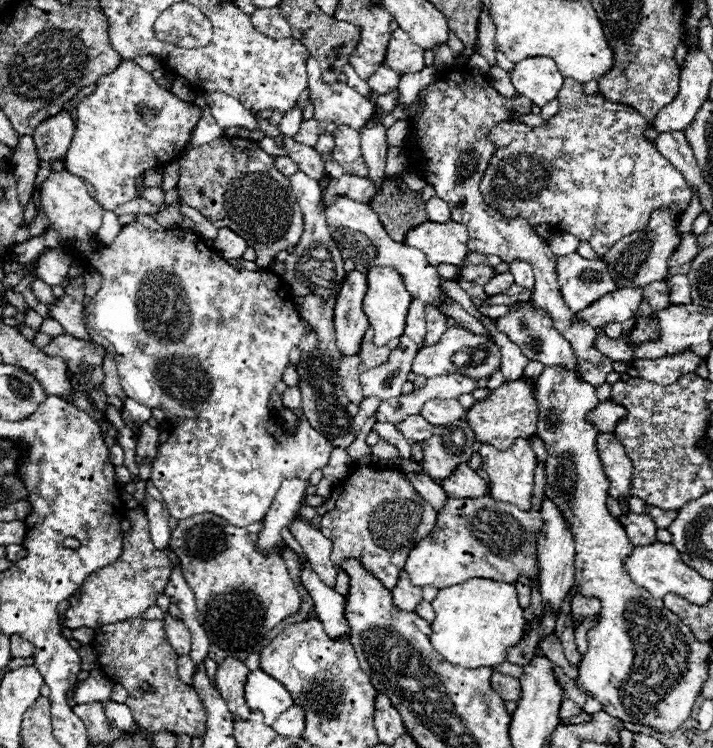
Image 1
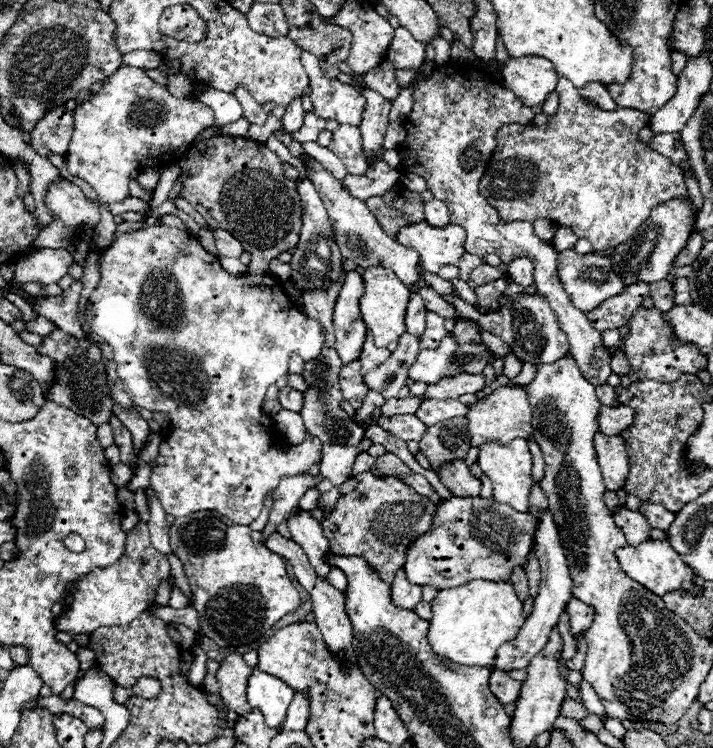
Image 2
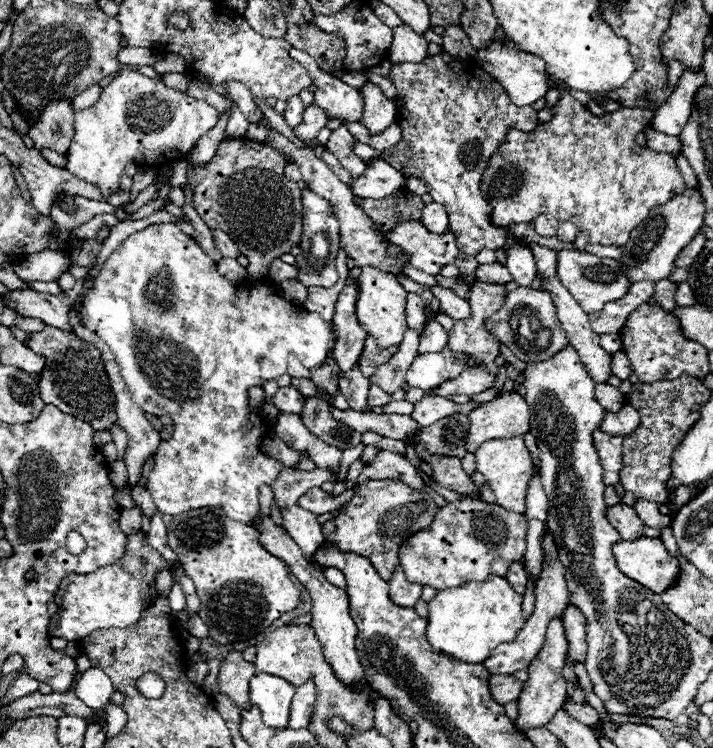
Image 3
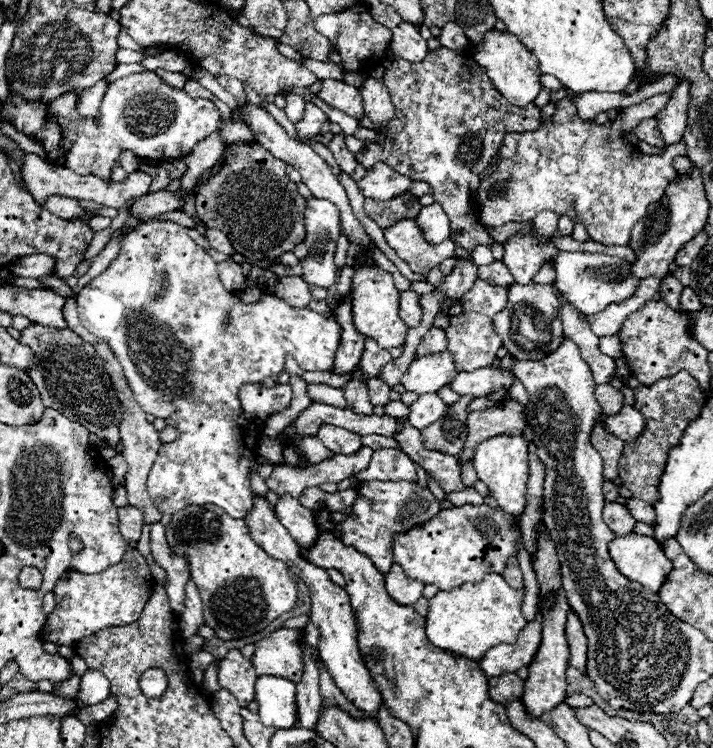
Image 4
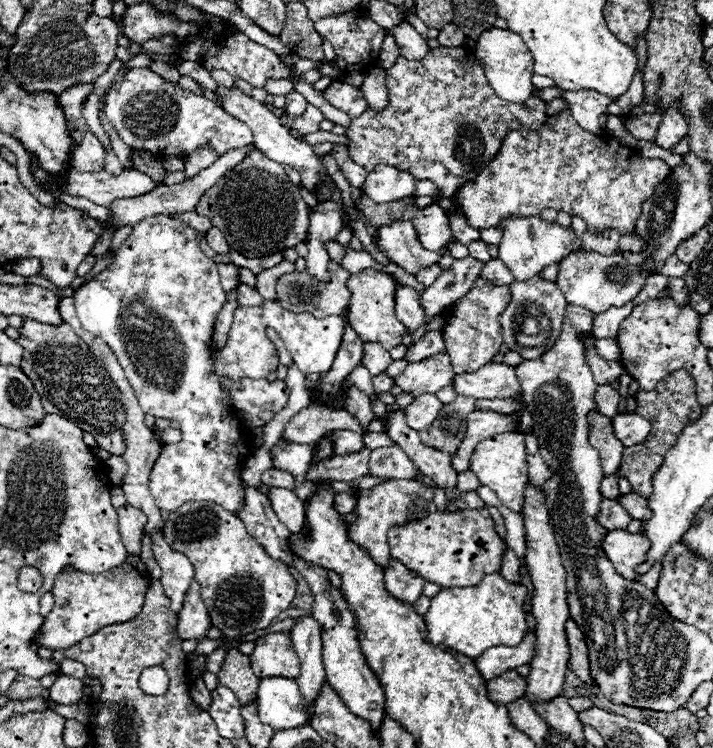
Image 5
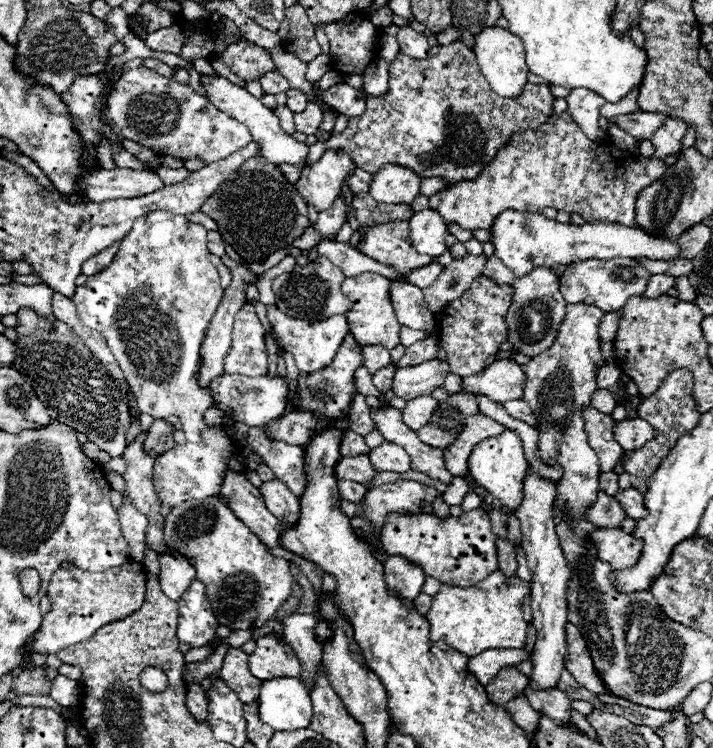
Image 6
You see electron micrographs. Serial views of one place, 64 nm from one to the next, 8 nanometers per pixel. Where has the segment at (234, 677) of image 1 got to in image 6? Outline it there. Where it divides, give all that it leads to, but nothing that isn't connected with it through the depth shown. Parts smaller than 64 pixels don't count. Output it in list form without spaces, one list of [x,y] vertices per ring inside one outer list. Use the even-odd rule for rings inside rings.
[[[238,648],[228,650],[228,654],[224,658],[224,664],[222,664],[222,670],[220,670],[218,676],[226,684],[230,684],[230,688],[234,688],[234,692],[238,694],[238,698],[244,704],[254,702],[258,698],[258,694],[260,694],[260,684],[262,682],[250,674],[248,654],[244,654]]]

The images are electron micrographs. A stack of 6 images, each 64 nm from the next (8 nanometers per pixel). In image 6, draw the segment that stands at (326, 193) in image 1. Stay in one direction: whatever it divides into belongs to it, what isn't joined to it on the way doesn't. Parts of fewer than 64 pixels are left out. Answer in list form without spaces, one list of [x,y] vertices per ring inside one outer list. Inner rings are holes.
[[[386,164],[374,176],[370,184],[370,196],[384,204],[410,204],[420,196],[420,176],[408,168]]]

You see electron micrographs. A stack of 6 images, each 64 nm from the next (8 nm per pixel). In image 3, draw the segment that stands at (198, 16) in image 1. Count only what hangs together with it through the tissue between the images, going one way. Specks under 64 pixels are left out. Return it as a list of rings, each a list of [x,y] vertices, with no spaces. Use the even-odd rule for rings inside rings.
[[[174,12],[170,18],[168,18],[168,24],[178,28],[178,30],[186,30],[190,26],[190,16],[186,12]]]

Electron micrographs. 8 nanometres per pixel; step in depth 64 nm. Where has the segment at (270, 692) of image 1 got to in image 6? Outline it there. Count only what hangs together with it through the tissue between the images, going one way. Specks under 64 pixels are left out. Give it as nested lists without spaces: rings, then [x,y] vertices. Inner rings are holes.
[[[298,678],[264,680],[258,696],[258,714],[274,730],[308,728],[312,702],[306,686]]]

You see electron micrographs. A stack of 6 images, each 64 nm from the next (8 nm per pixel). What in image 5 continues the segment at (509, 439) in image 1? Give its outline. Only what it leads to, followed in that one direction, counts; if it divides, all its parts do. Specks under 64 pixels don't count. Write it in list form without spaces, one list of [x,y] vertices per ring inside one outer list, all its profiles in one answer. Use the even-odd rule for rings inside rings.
[[[474,410],[468,416],[466,436],[456,454],[452,454],[452,464],[456,472],[464,472],[470,468],[470,456],[478,442],[492,438],[504,432],[516,432],[516,414],[500,414],[494,410]]]

